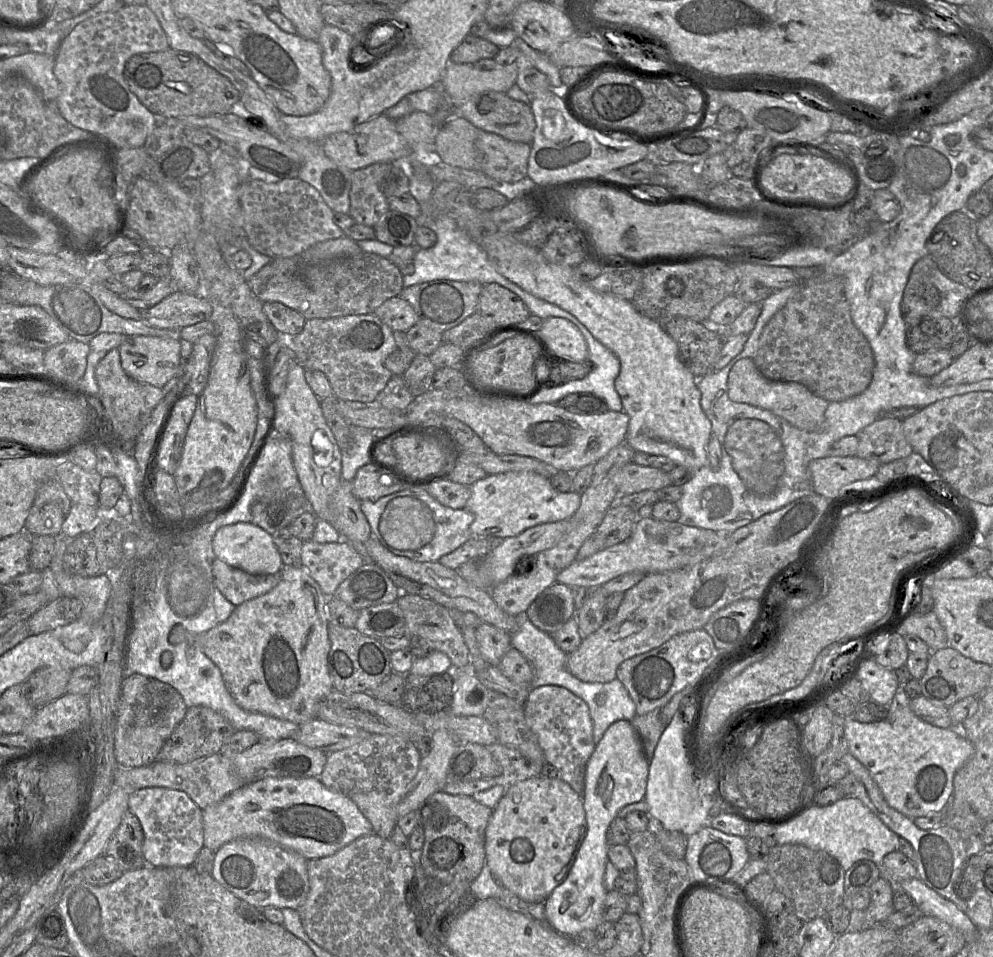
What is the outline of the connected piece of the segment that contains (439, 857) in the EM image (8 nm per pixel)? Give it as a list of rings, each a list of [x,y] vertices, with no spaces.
[[[444,791],[432,794],[418,809],[420,825],[424,830],[424,844],[420,851],[414,851],[415,862],[420,862],[426,875],[440,884],[452,882],[473,882],[486,863],[486,828],[493,809],[478,803],[473,796],[452,795]]]

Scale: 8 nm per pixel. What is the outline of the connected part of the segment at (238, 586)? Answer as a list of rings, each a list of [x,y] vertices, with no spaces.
[[[218,558],[213,560],[212,572],[216,588],[235,606],[267,593],[281,578],[281,572],[254,575],[234,568]]]

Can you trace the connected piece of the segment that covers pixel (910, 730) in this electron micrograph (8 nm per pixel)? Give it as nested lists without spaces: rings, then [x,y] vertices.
[[[899,686],[883,720],[860,723],[844,717],[848,752],[870,773],[890,807],[910,819],[942,814],[953,792],[957,770],[973,755],[974,746],[958,728],[939,728],[917,717]]]

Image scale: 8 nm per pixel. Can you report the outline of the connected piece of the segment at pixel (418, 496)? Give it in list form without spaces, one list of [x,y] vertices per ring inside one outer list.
[[[408,487],[407,489],[381,497],[377,501],[360,501],[372,534],[392,553],[408,557],[418,562],[439,562],[439,559],[454,551],[471,538],[470,526],[474,515],[465,508],[451,509],[434,499],[425,488]]]

